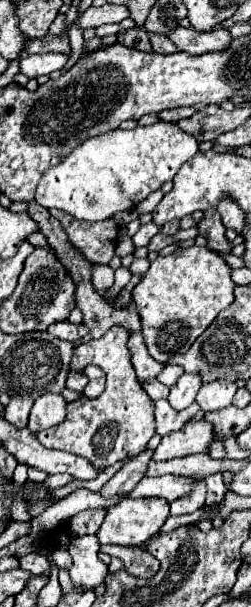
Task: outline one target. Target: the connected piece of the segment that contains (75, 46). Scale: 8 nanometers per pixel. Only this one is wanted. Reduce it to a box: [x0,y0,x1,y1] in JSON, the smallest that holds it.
[63,17,83,71]

